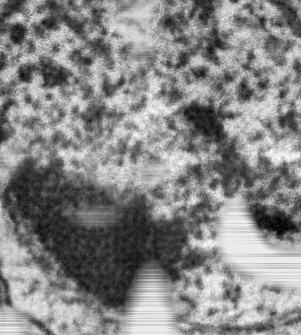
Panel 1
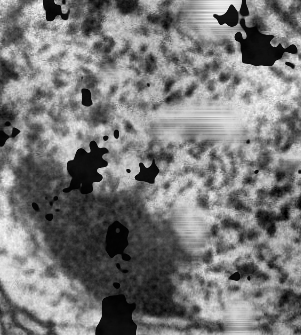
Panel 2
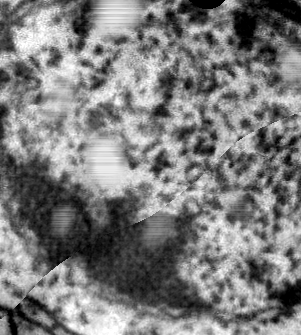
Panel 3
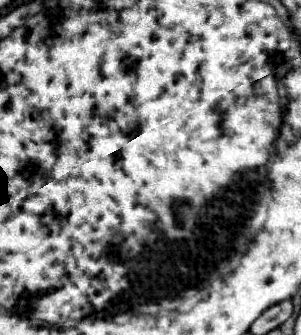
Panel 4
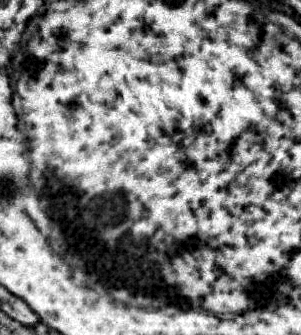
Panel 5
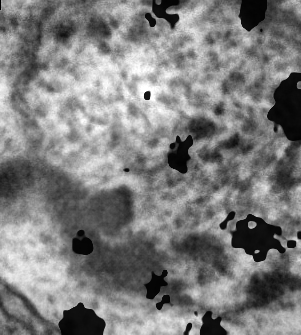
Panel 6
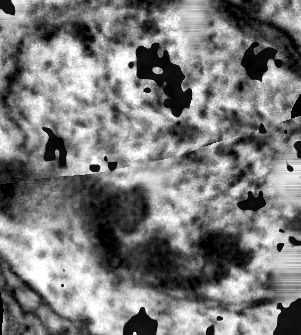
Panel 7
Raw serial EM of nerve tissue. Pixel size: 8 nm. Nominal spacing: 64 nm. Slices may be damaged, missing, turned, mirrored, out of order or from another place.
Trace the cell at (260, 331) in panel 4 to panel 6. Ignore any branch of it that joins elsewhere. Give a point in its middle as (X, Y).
(14, 305)

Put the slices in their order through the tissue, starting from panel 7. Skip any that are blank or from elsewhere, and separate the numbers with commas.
7, 6, 5, 4, 3, 2, 1

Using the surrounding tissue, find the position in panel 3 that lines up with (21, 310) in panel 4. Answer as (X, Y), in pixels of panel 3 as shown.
(279, 298)

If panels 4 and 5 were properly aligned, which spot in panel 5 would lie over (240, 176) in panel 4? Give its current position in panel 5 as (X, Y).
(50, 170)

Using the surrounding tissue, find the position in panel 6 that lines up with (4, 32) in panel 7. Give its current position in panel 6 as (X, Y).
(20, 29)

